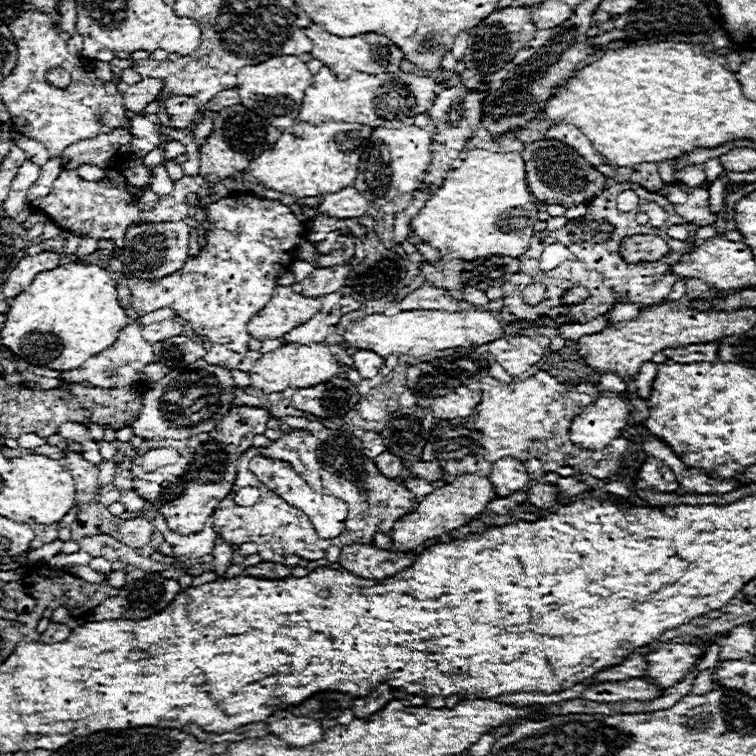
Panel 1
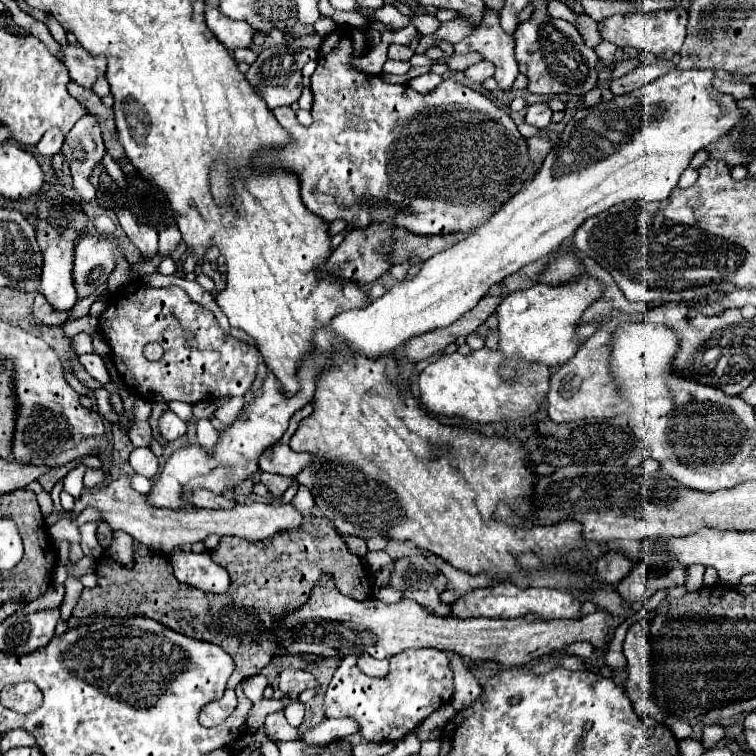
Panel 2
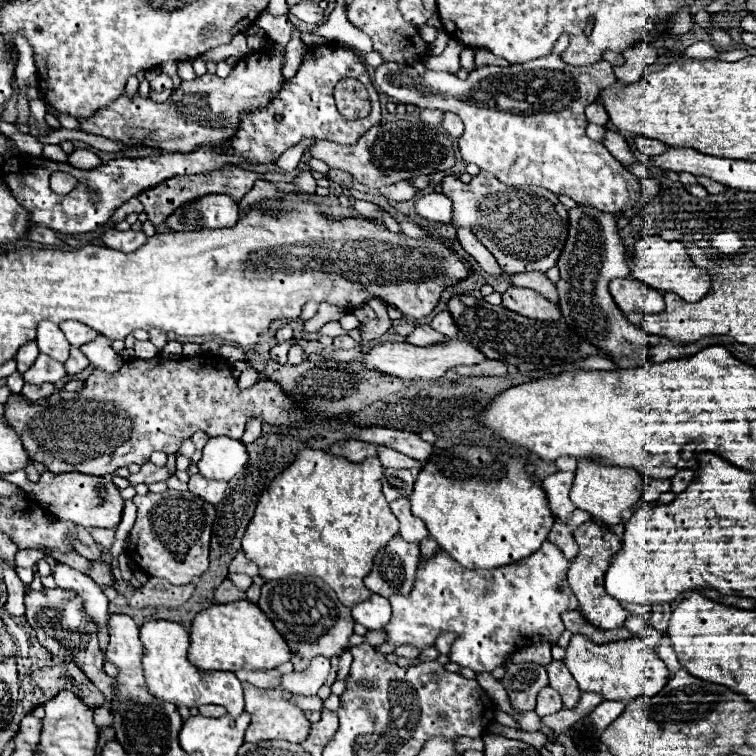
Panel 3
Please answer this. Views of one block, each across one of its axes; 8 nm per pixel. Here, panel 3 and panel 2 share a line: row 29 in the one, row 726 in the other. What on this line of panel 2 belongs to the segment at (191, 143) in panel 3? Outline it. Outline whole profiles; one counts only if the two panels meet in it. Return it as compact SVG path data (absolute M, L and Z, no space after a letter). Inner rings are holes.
M272 712L266 716L264 720L264 728L266 728L266 736L274 736L276 740L296 740L298 738L298 730L292 728L286 718L284 712Z

